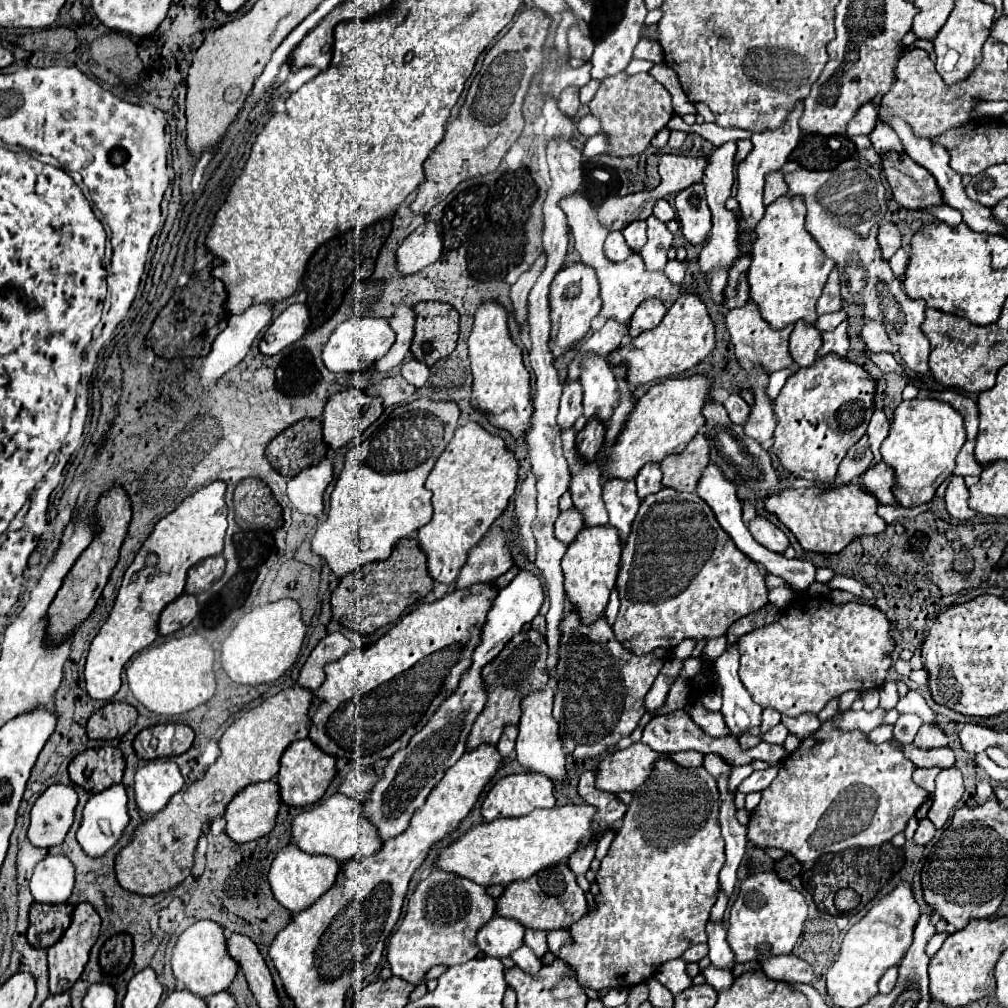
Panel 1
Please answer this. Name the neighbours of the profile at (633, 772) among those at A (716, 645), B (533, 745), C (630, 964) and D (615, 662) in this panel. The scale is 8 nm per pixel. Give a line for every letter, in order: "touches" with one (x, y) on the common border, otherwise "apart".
A: apart
B: apart
C: touches (650, 773)
D: touches (606, 752)

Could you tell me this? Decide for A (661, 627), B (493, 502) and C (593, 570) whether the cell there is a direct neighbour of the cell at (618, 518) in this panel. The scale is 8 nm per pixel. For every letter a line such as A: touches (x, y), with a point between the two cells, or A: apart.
A: touches (632, 522)
B: apart
C: touches (617, 531)

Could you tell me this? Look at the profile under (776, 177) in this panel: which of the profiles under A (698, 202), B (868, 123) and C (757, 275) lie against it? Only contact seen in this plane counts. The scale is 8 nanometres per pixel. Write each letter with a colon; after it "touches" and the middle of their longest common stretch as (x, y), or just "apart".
A: apart
B: apart
C: touches (776, 199)

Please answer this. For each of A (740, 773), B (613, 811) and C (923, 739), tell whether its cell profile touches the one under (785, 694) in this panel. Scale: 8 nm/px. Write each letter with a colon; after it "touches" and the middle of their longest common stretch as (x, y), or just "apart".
A: apart
B: apart
C: apart

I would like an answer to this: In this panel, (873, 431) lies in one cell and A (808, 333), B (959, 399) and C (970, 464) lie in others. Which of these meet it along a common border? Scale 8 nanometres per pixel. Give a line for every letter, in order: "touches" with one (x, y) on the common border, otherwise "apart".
A: apart
B: apart
C: apart

